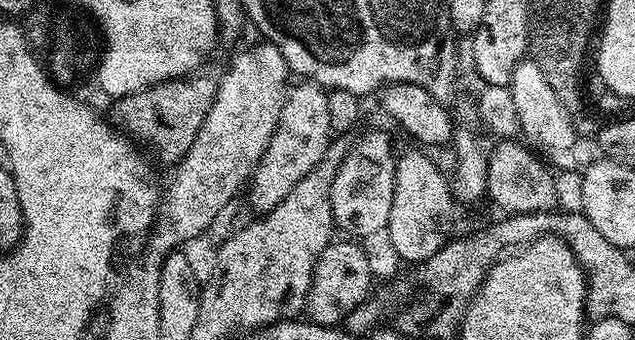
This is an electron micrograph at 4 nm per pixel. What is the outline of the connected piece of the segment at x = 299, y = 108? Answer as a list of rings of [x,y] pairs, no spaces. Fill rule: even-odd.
[[[314,82],[297,84],[288,90],[275,131],[249,180],[249,203],[259,215],[273,210],[309,171],[315,169],[333,139],[326,90]]]

